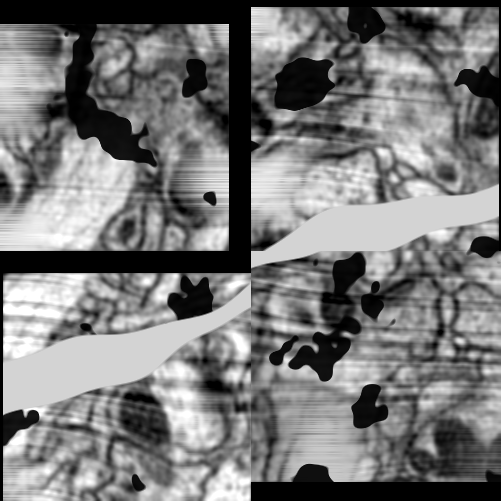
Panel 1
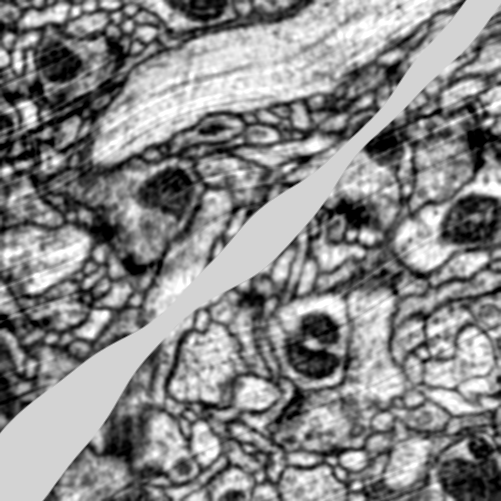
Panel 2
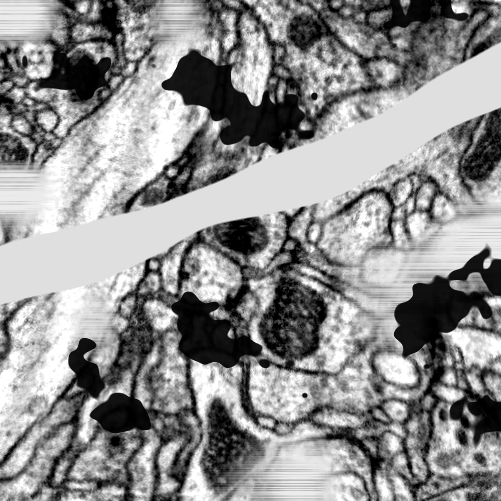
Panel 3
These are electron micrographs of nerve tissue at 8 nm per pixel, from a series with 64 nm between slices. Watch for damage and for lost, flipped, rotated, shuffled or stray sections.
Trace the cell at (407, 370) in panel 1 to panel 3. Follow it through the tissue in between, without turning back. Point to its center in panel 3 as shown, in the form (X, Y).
(396, 411)

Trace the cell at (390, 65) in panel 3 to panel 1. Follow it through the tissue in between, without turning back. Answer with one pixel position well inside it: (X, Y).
(356, 88)

